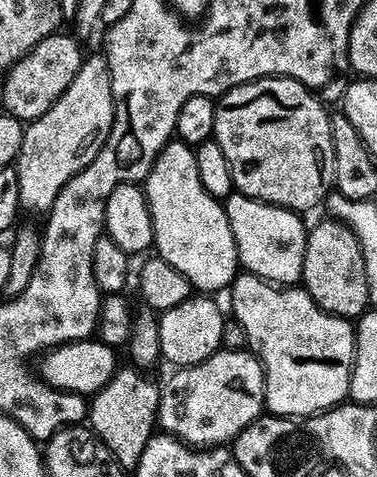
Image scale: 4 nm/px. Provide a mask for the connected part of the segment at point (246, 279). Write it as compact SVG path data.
M250 274L240 275L236 279L229 289L230 296L235 320L243 327L243 332L251 343L250 351L263 364L263 374L267 378L265 408L270 415L306 418L348 403L351 375L355 369L356 325L352 321L323 312L302 287L276 286Z

